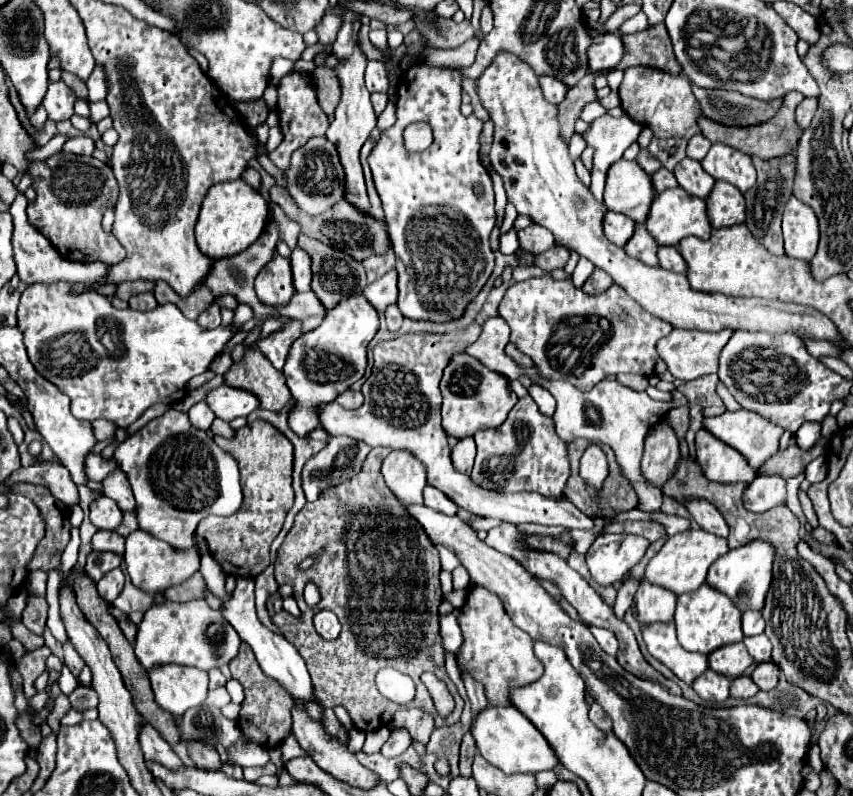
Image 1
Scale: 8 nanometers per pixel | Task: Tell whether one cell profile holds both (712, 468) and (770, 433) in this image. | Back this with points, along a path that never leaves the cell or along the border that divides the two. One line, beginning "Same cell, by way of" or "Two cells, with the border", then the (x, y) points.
Two cells, with the border (703, 427), (726, 445), (738, 450), (746, 458), (749, 466), (756, 471)

